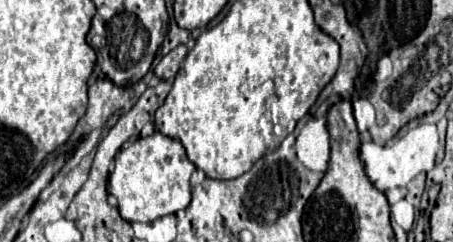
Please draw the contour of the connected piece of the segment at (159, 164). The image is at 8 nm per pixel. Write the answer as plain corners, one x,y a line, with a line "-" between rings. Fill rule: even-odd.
156,131
154,135
140,137
118,151
114,173
108,181
108,193
118,199
120,215
126,221
150,223
190,205
190,175
194,169
196,167
188,159
184,145
178,139

